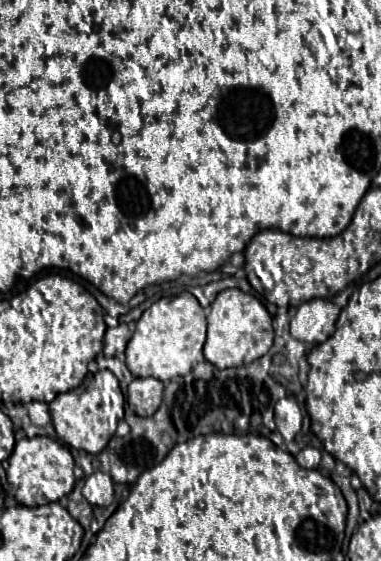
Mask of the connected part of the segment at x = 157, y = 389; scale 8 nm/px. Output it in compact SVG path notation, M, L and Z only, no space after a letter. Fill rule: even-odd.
M137 377L131 381L129 385L129 393L127 393L127 403L129 407L141 415L141 417L149 417L153 415L163 399L163 383L155 377Z

